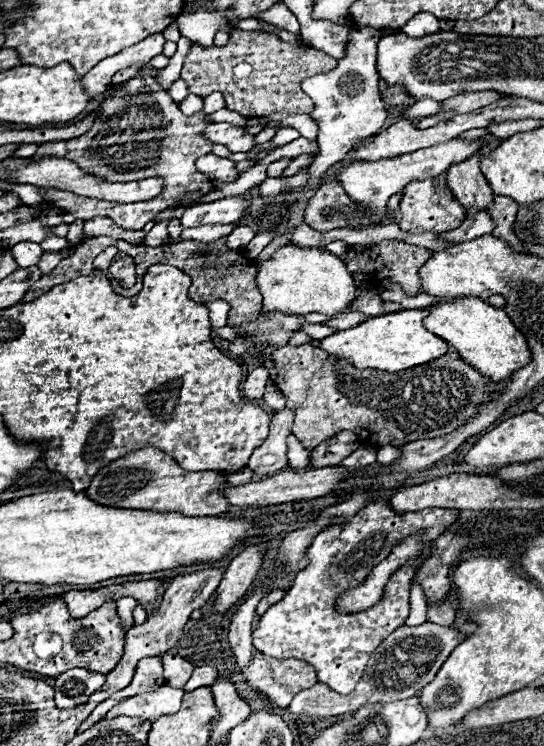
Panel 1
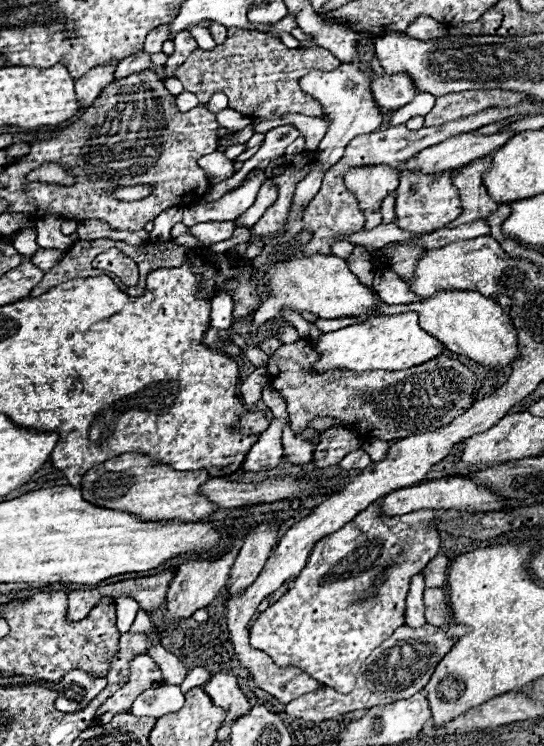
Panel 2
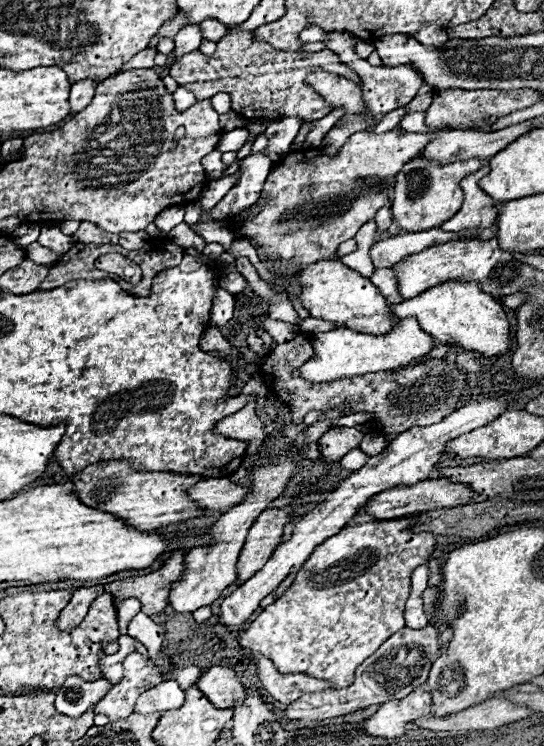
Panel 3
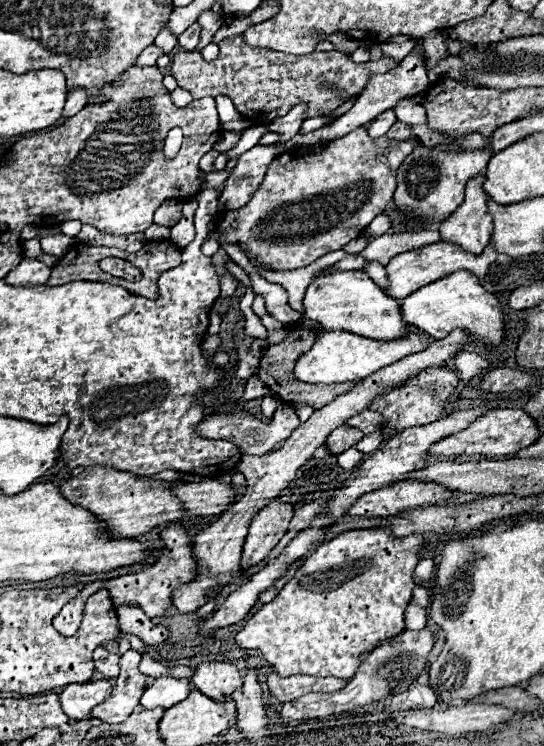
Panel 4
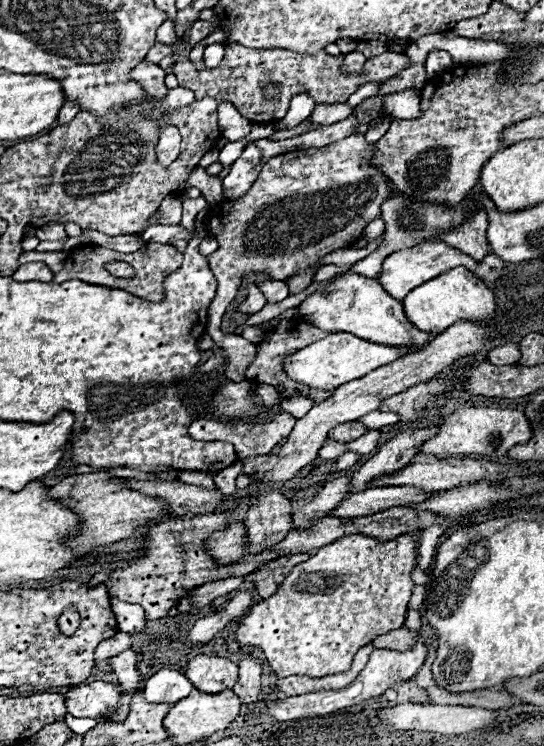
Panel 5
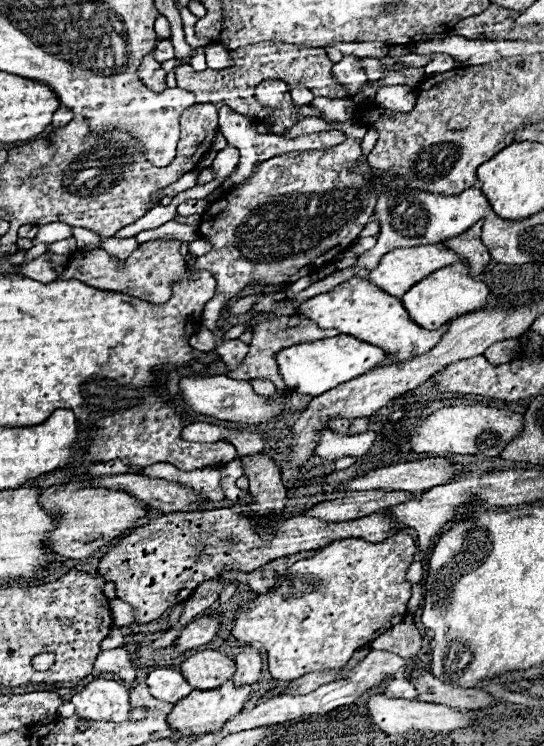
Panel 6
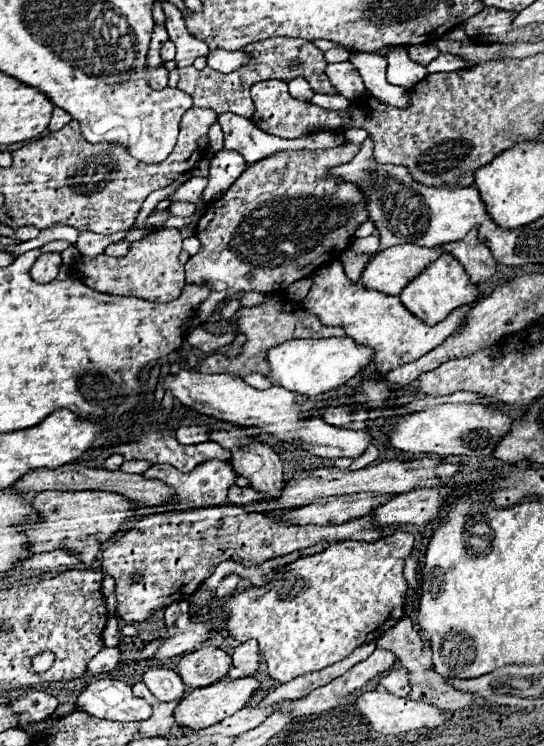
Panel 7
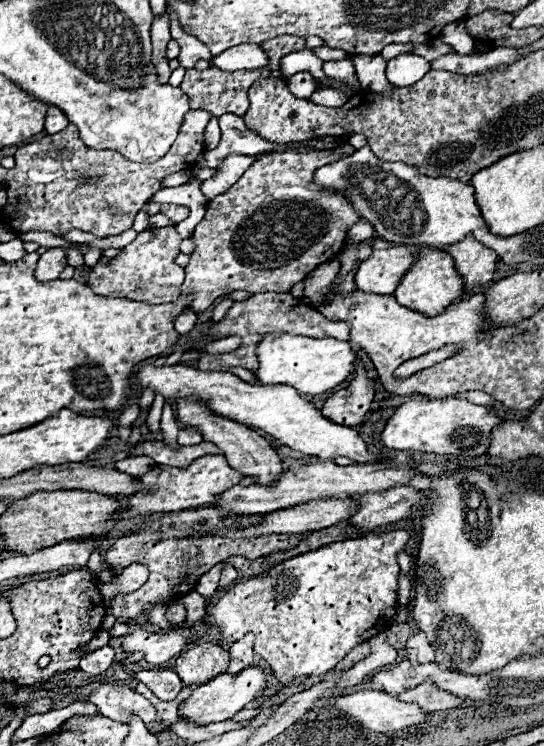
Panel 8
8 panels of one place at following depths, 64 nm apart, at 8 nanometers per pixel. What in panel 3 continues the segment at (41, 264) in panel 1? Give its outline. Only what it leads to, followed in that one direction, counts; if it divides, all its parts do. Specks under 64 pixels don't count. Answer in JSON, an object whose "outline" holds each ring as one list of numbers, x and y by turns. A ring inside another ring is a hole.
{"outline":[[34,242,34,244,30,244,28,250,26,250,26,258,32,258,32,260,38,262,38,264,52,266,52,264,58,260,58,254,56,254,56,252,50,252,50,250,46,250,44,246,40,246,38,242]]}

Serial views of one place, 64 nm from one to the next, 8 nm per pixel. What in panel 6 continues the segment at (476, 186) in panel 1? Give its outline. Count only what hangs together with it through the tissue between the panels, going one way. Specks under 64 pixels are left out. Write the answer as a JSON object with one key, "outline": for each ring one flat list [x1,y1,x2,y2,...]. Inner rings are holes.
{"outline":[[476,222,464,234,444,242,446,248,450,248,452,252,456,252,460,258,466,260,470,274,474,274,474,278,480,278,486,272,486,266,490,264,490,254,480,240,480,232,482,232,482,222]]}

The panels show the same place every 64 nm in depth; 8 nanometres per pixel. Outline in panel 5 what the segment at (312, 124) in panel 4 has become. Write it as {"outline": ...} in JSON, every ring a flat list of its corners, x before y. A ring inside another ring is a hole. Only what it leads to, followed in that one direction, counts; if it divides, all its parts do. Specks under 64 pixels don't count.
{"outline":[[346,102,340,104,316,104,310,115,310,121,315,125,331,125,350,116,354,106,348,106]]}

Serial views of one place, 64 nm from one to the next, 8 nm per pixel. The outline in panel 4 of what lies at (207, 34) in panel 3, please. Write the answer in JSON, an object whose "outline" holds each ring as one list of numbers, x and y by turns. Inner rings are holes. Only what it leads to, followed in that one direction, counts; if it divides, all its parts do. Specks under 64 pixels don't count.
{"outline":[[202,12,200,18,198,18,198,24,202,26,202,38,200,38,198,44,202,44,202,48,204,48,204,46,208,46,212,42,212,36,222,26,220,14,216,14,216,12]]}

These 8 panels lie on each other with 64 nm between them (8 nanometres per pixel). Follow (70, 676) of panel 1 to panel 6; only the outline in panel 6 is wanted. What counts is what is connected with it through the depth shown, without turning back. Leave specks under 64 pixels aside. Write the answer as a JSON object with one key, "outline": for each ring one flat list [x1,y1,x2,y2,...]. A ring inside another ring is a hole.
{"outline":[[98,678,84,686,80,692,72,696,72,704,76,706,76,714,90,720,140,720,146,716,144,708,130,706,130,690,124,682]]}

